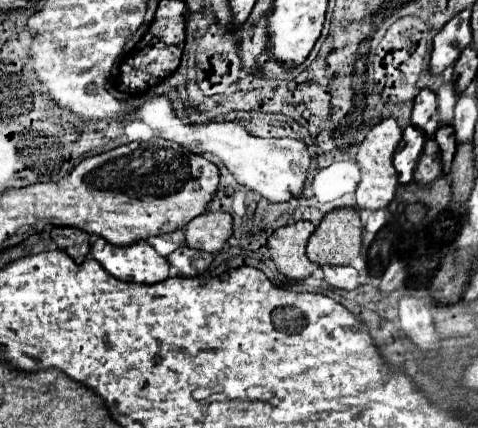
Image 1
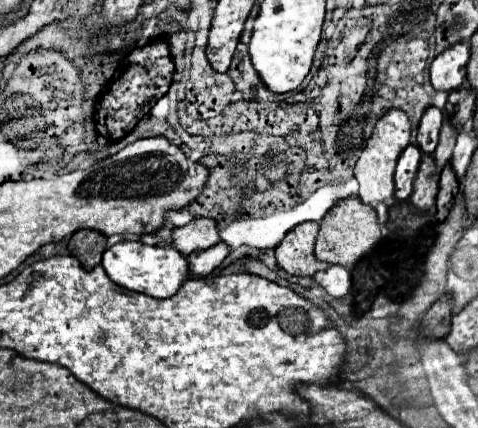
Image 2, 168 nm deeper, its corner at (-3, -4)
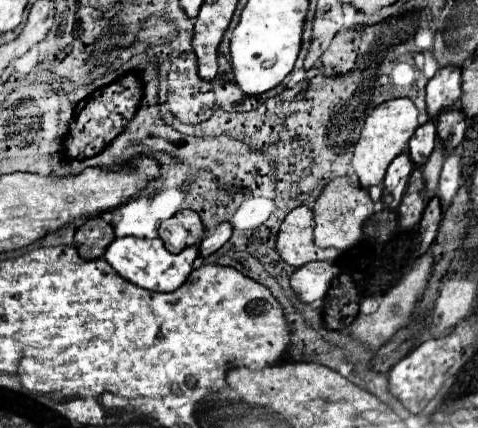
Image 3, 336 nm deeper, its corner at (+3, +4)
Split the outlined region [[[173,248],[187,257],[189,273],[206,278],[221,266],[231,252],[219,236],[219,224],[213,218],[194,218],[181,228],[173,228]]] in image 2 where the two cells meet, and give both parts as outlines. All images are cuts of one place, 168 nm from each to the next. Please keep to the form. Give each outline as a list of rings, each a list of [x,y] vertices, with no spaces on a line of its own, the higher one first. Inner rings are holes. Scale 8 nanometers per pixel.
[[[194,218],[181,228],[173,228],[171,238],[173,248],[188,257],[193,252],[208,250],[221,241],[219,236],[219,224],[213,218]]]
[[[223,241],[218,242],[218,244],[212,246],[212,248],[208,248],[208,250],[193,252],[192,255],[187,257],[189,273],[206,278],[221,266],[230,252],[228,244]]]

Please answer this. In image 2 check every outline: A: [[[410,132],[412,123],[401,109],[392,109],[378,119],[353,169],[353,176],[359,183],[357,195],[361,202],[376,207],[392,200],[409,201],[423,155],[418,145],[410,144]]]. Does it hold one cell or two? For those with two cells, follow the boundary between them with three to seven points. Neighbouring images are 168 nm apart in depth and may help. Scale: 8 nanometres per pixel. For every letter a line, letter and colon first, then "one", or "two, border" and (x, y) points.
A: two, border (410, 144), (397, 158), (393, 178), (393, 199)

